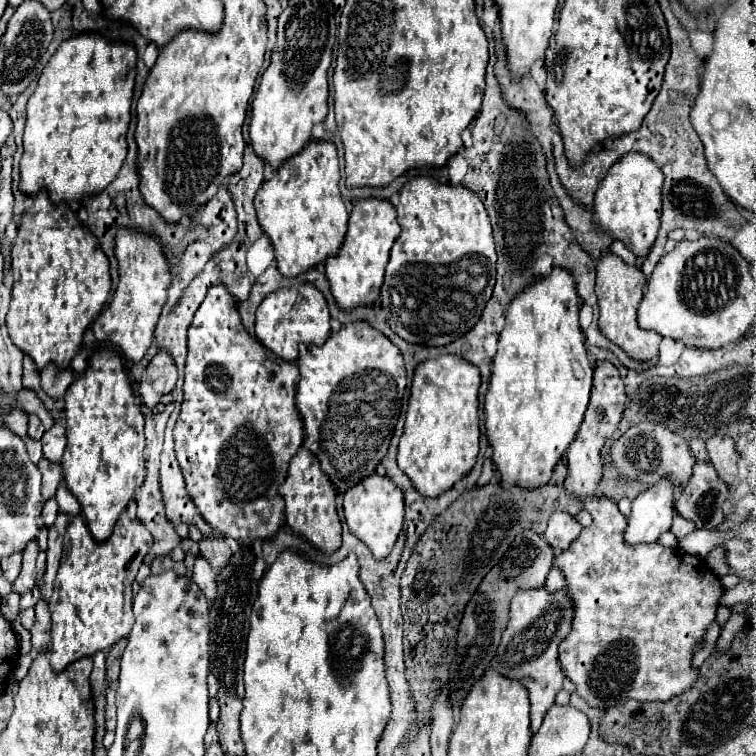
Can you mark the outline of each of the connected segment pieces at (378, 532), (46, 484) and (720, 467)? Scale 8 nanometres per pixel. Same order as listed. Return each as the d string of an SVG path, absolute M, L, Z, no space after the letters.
M373 473L369 479L357 483L357 487L345 491L343 513L353 535L359 537L377 559L383 559L391 553L397 535L403 529L403 491L387 475Z
M43 459L37 467L39 467L41 475L43 475L41 495L43 495L43 499L47 501L47 499L51 499L51 497L55 495L55 489L57 489L57 485L59 485L59 481L61 481L61 469L59 469L59 465L49 463L47 459Z
M717 433L715 437L711 437L707 441L707 451L709 451L709 459L715 467L715 471L721 475L721 479L725 483L731 485L733 477L735 477L735 443L729 435L721 435Z

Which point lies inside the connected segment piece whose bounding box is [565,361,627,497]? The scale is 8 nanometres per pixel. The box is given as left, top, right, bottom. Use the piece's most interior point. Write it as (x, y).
(608, 397)

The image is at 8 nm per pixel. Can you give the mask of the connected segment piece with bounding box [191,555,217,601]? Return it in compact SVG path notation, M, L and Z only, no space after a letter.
M197 555L195 557L195 567L193 567L193 577L191 577L199 587L201 591L213 601L215 597L215 571L209 567L209 561L203 557L203 555Z

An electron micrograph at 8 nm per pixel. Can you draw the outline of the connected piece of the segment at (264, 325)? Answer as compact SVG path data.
M301 283L295 287L273 291L273 295L267 295L261 301L261 305L257 307L255 335L275 355L283 357L285 361L295 361L299 355L299 343L325 343L331 333L329 323L331 315L323 293L311 283Z

